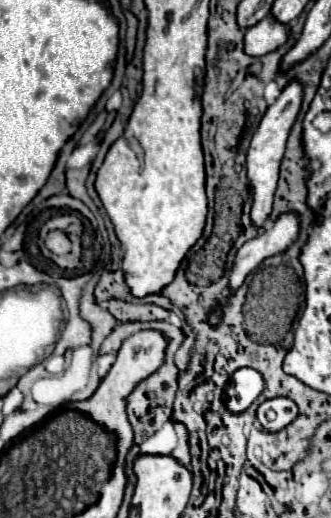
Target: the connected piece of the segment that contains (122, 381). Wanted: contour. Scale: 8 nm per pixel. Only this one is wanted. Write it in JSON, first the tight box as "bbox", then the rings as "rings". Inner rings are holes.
{"bbox":[69,331,165,471],"rings":[[[139,331],[131,337],[127,337],[117,353],[115,363],[111,365],[109,373],[101,379],[99,389],[93,393],[93,397],[85,399],[85,401],[77,401],[77,403],[69,403],[69,407],[75,407],[75,411],[83,411],[83,415],[91,415],[91,419],[95,419],[95,423],[105,425],[107,431],[111,431],[117,437],[117,461],[111,469],[115,471],[123,471],[125,467],[125,455],[131,449],[131,441],[133,441],[133,429],[127,421],[127,413],[125,413],[125,397],[135,389],[135,385],[139,381],[143,381],[145,377],[149,377],[151,373],[155,373],[159,369],[159,365],[163,363],[163,355],[165,355],[165,337],[159,331]]]}

